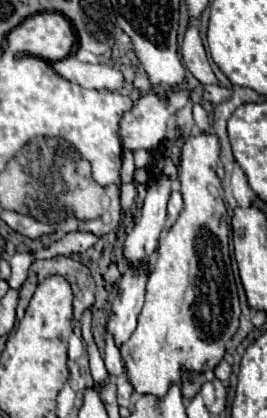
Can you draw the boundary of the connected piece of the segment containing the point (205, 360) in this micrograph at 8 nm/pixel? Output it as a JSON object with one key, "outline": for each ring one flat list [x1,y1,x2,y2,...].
{"outline":[[198,133,182,145,180,191,184,209,160,241,138,327,120,347,128,379,138,393,164,397,172,381,180,383,180,367,196,373,214,369,226,353,226,339,238,329,240,303,228,253,228,215,222,201,224,191,214,171,218,153,220,141,214,133]]}

